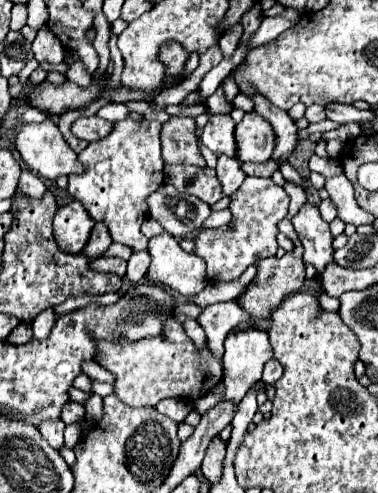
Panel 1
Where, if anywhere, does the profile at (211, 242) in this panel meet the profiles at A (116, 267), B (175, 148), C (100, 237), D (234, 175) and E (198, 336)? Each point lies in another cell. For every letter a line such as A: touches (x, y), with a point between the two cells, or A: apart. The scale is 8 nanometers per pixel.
A: apart
B: apart
C: apart
D: touches (238, 187)
E: apart

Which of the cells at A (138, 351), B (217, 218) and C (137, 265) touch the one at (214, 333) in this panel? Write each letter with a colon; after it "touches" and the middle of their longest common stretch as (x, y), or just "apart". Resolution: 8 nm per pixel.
A: touches (213, 353)
B: apart
C: apart

